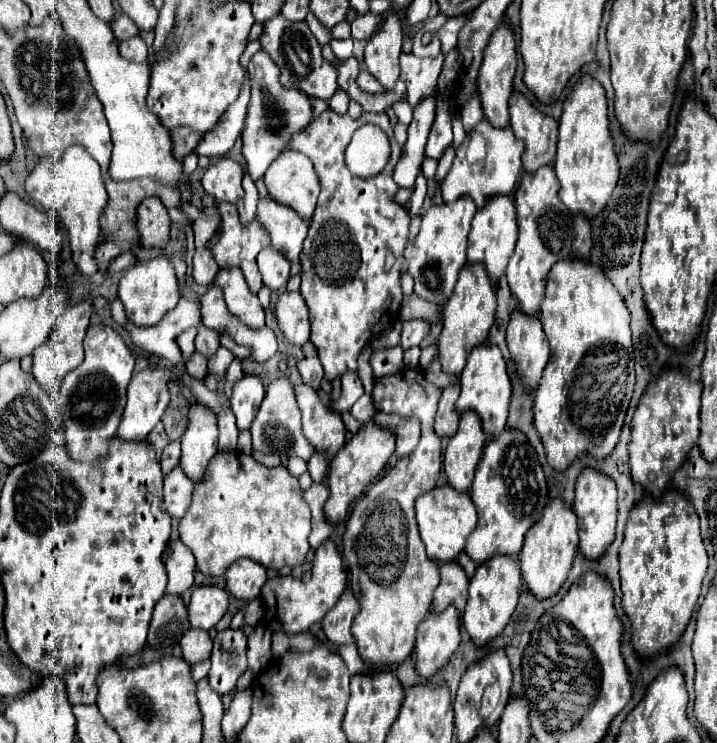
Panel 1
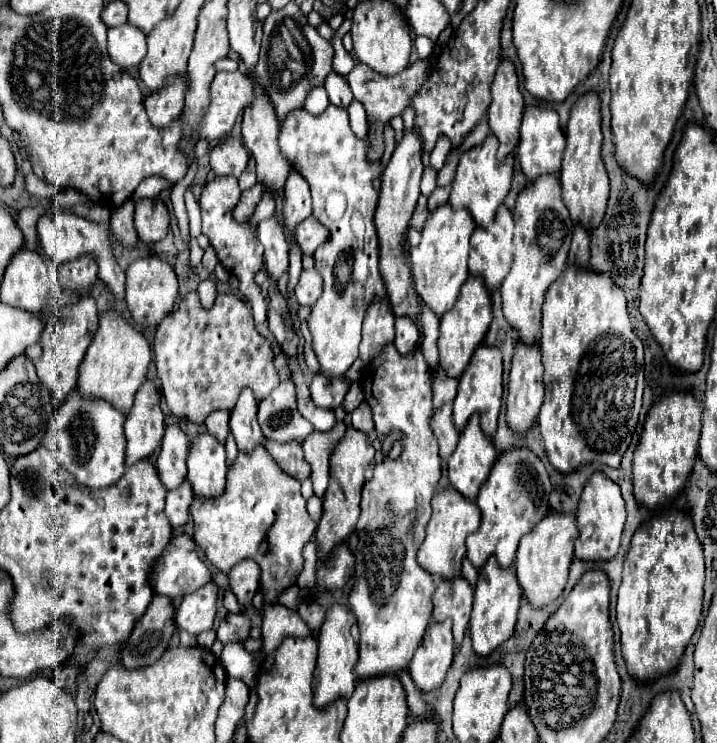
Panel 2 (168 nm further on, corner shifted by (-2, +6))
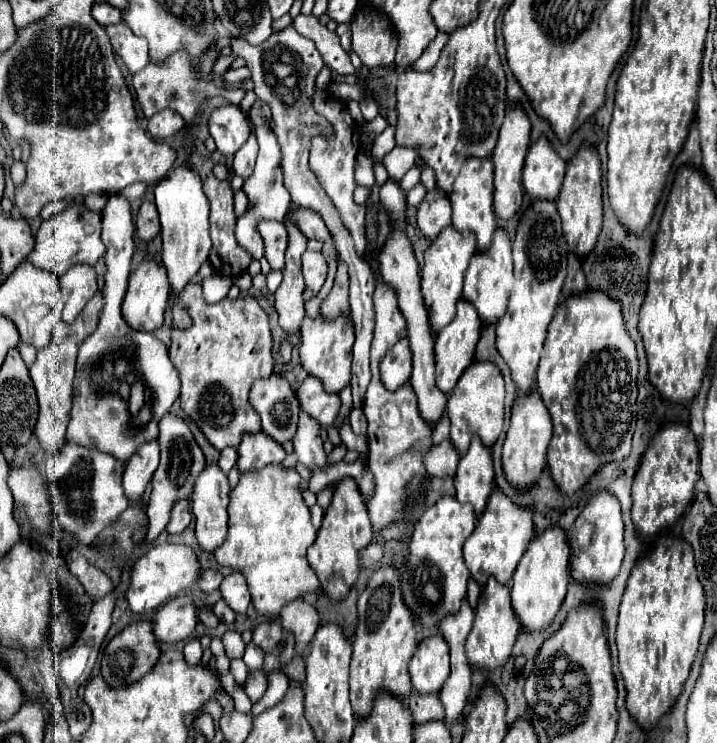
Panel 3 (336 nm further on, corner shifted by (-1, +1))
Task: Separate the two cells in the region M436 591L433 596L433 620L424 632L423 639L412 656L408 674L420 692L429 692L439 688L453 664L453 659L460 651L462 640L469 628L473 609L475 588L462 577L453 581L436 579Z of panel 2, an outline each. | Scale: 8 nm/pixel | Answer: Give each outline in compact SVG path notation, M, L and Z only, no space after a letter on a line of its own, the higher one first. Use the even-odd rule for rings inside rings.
M462 577L453 581L436 579L436 584L432 621L451 620L453 622L453 639L455 654L457 654L469 628L475 588L472 588L472 585Z
M431 621L412 656L408 674L420 692L439 688L455 659L453 622Z

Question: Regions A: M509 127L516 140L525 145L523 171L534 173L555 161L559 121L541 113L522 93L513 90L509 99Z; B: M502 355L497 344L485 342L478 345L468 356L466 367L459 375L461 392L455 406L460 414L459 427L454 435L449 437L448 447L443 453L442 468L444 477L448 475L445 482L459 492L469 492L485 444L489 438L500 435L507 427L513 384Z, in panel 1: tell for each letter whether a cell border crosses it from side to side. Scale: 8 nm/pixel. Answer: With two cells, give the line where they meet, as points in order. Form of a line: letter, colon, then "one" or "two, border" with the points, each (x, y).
A: one
B: two, border (460, 414), (466, 409), (471, 409), (480, 419), (481, 427), (488, 438)

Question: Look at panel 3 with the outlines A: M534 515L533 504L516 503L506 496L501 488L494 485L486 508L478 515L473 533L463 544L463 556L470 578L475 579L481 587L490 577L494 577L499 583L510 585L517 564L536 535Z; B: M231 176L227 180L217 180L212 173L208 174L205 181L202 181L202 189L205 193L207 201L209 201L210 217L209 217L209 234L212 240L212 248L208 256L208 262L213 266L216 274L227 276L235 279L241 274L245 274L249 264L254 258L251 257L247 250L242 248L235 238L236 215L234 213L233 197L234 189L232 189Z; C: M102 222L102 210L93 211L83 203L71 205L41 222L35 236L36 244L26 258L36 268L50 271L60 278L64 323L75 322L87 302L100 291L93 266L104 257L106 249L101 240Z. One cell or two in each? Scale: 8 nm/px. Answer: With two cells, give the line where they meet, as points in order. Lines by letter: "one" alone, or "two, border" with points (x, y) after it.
A: one
B: one
C: two, border (92, 266), (87, 263), (75, 264), (60, 279)

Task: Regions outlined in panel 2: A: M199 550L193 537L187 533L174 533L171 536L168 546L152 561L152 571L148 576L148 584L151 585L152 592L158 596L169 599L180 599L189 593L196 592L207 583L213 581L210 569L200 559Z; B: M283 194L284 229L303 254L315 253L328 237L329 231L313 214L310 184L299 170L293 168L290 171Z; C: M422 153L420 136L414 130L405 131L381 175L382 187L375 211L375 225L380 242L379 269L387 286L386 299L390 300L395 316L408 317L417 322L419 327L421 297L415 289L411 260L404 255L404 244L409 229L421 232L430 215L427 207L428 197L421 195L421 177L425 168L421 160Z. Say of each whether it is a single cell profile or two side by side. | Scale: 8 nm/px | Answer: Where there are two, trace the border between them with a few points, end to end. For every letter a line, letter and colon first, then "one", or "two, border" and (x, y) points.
A: one
B: two, border (312, 214), (296, 226), (295, 238), (297, 243)
C: two, border (420, 194), (411, 213), (409, 221), (411, 227)

